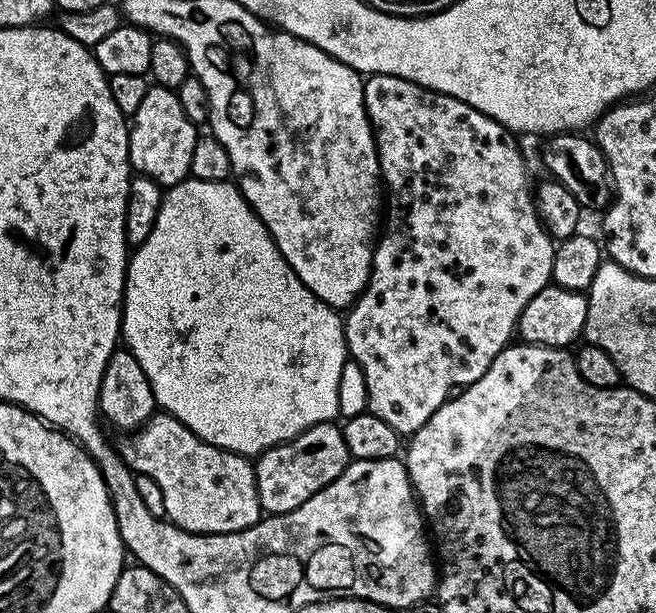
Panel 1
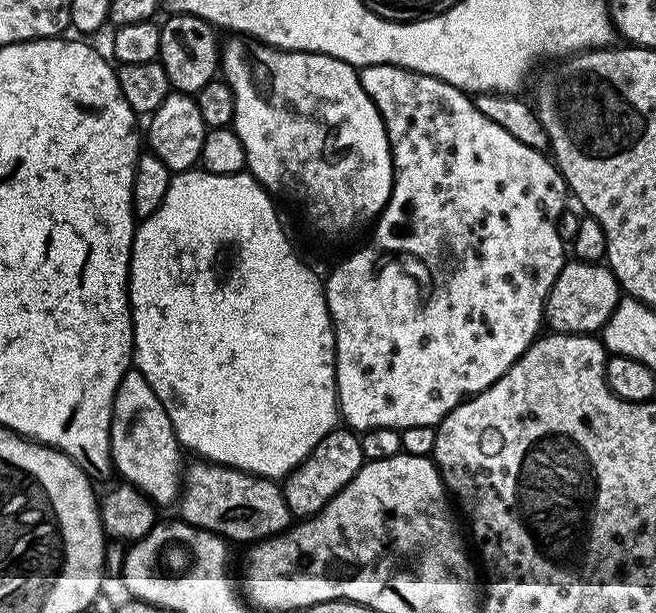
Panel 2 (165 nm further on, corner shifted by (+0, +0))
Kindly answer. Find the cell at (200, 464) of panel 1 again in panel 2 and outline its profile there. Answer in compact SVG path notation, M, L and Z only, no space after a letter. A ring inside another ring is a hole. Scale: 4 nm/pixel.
M195 463L189 468L187 465L178 497L178 516L187 524L210 530L229 542L241 540L244 546L248 546L285 532L293 523L294 517L288 508L283 487L277 481L251 476L249 472L227 468L225 464Z

